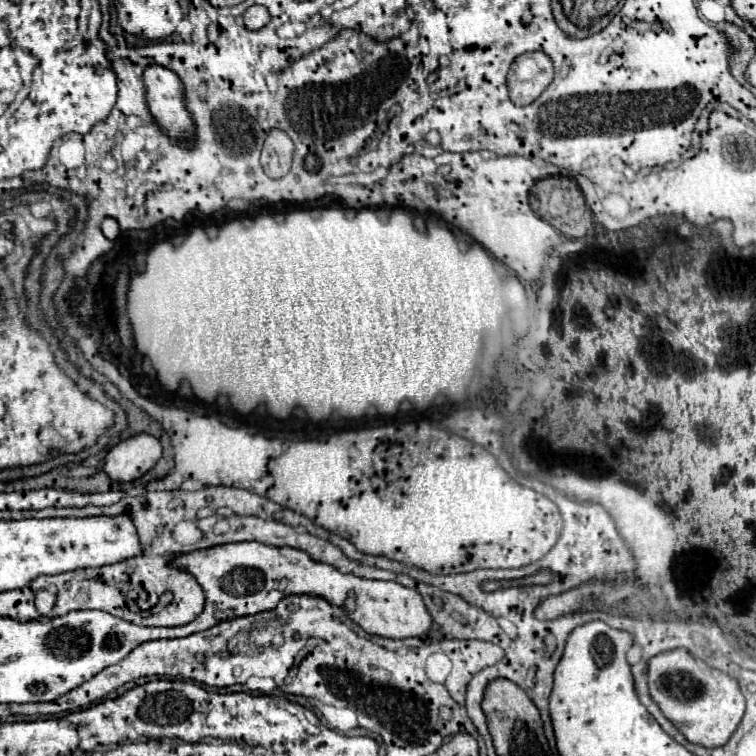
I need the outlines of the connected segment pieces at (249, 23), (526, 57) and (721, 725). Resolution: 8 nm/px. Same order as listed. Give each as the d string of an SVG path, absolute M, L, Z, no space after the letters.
M250 6L244 14L244 24L248 30L260 30L270 22L270 12L266 12L266 8L262 6Z
M526 52L514 60L508 72L510 100L516 106L534 102L554 80L552 60L544 52Z
M684 648L652 656L646 664L646 676L652 700L692 744L700 744L704 748L726 744L744 716L746 702L738 682L728 674L710 668L704 660L694 658Z

